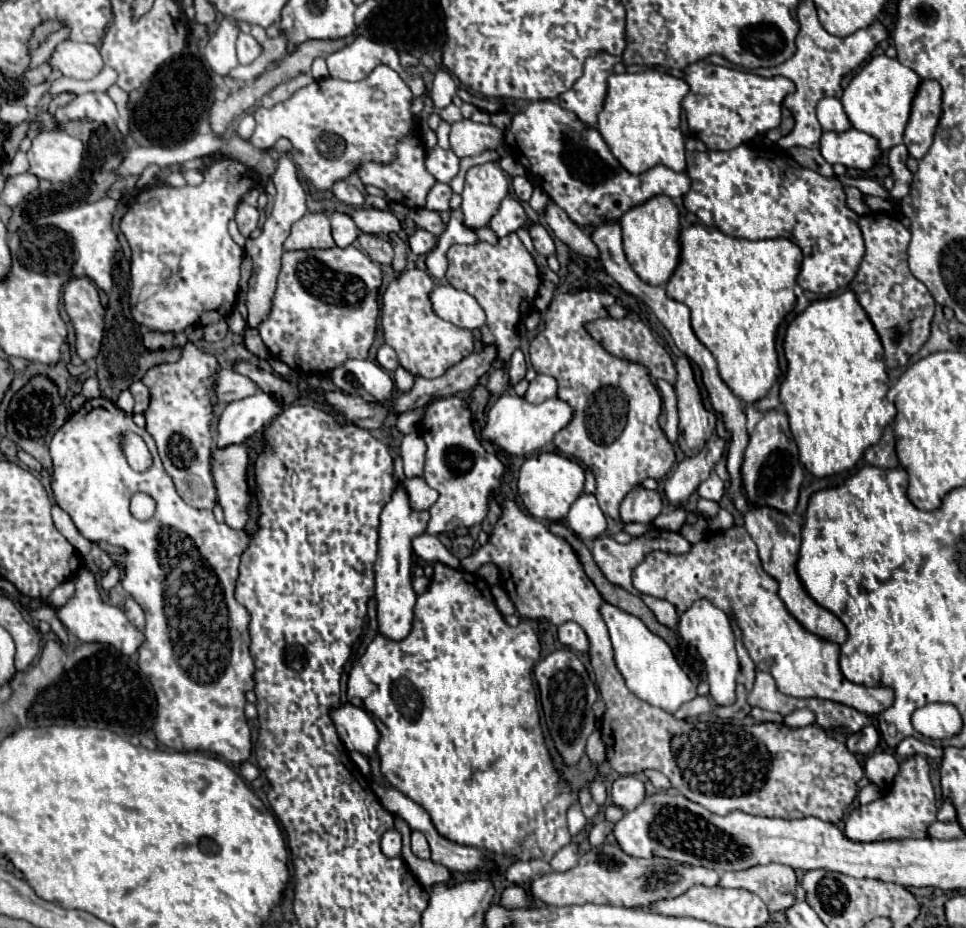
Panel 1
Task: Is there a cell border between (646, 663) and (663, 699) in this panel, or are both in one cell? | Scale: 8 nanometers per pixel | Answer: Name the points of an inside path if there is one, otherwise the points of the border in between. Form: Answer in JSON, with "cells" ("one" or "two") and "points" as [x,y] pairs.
{"cells":"one","points":[[654,681]]}

